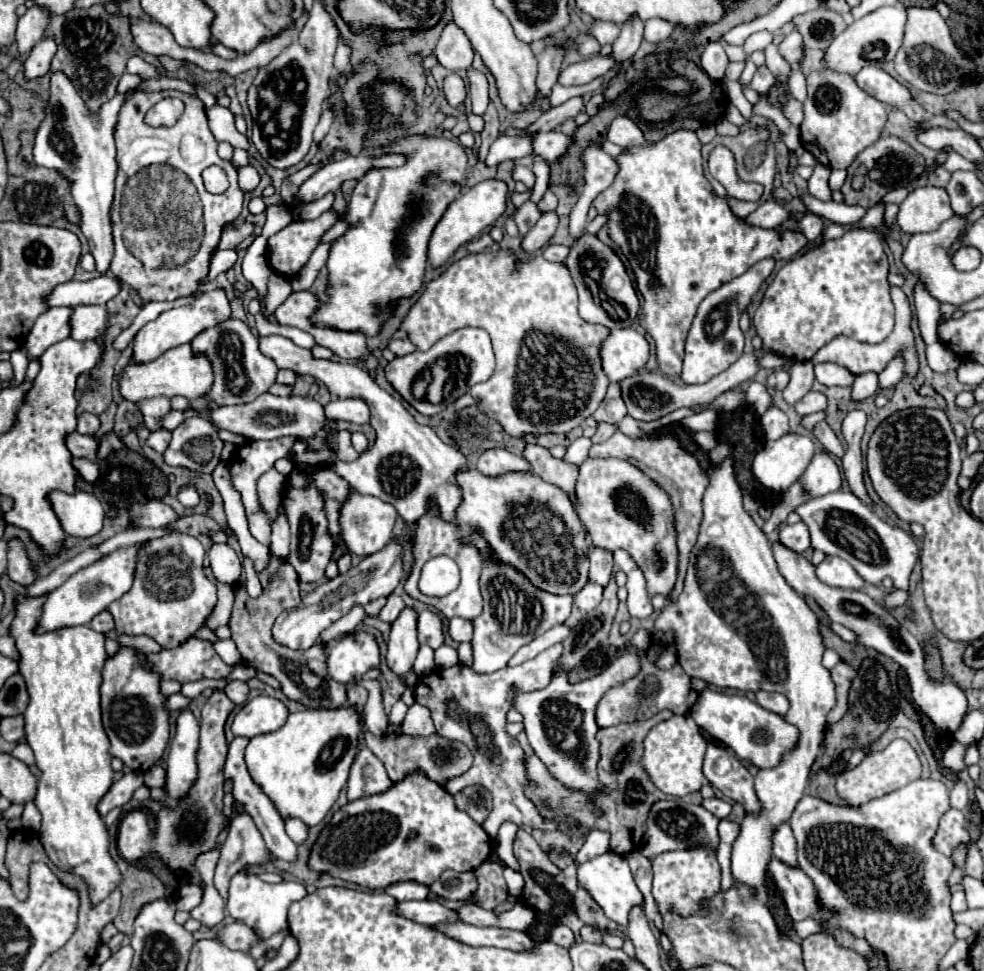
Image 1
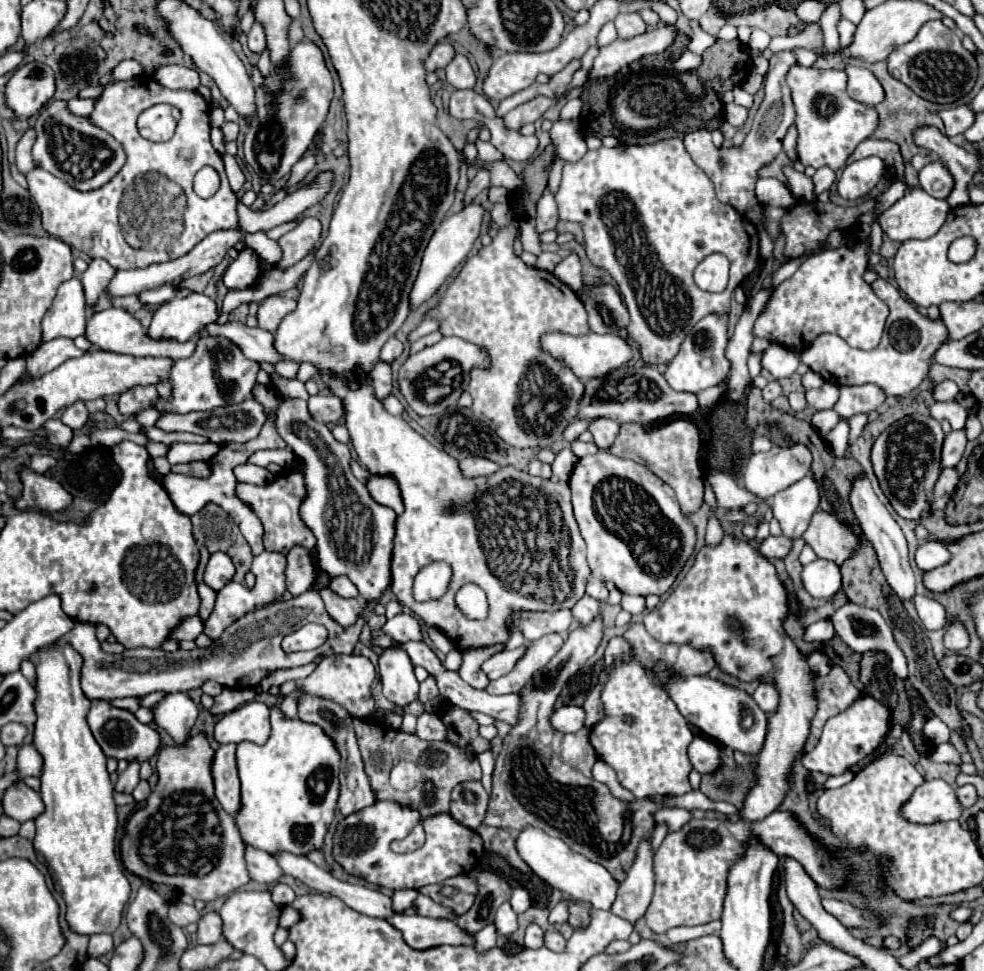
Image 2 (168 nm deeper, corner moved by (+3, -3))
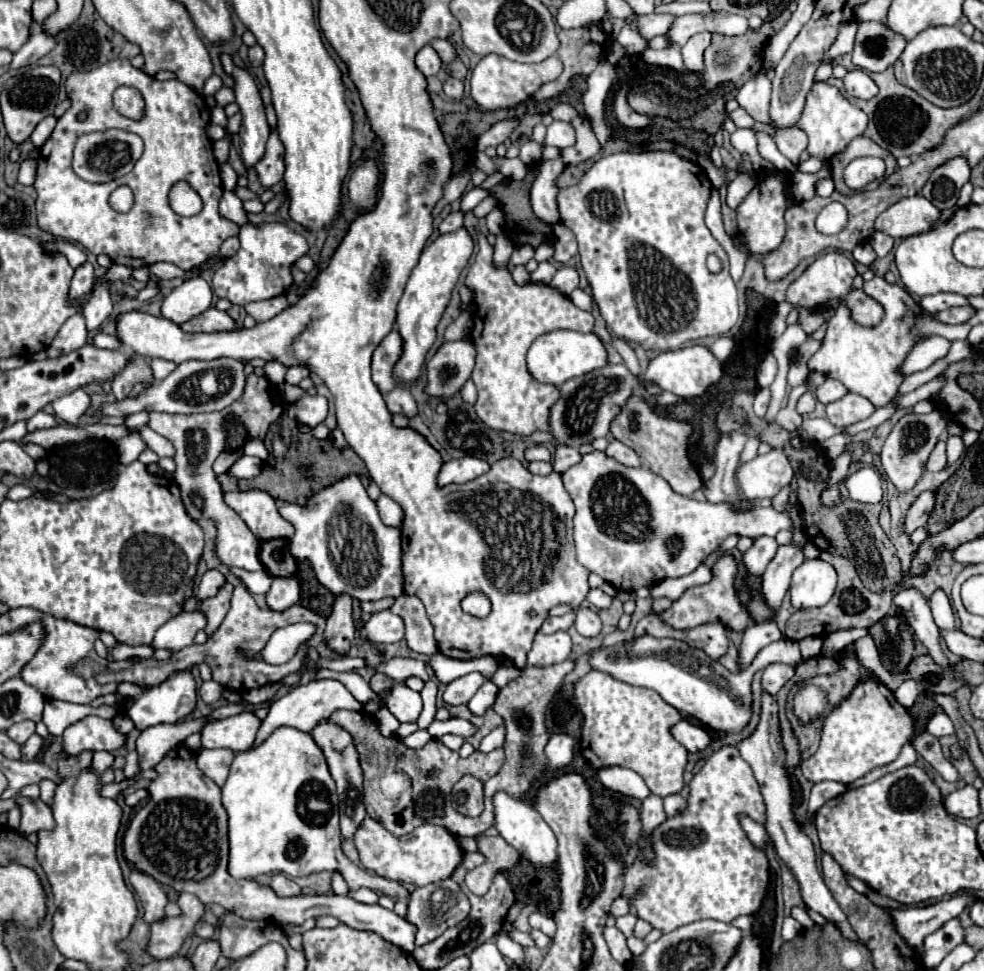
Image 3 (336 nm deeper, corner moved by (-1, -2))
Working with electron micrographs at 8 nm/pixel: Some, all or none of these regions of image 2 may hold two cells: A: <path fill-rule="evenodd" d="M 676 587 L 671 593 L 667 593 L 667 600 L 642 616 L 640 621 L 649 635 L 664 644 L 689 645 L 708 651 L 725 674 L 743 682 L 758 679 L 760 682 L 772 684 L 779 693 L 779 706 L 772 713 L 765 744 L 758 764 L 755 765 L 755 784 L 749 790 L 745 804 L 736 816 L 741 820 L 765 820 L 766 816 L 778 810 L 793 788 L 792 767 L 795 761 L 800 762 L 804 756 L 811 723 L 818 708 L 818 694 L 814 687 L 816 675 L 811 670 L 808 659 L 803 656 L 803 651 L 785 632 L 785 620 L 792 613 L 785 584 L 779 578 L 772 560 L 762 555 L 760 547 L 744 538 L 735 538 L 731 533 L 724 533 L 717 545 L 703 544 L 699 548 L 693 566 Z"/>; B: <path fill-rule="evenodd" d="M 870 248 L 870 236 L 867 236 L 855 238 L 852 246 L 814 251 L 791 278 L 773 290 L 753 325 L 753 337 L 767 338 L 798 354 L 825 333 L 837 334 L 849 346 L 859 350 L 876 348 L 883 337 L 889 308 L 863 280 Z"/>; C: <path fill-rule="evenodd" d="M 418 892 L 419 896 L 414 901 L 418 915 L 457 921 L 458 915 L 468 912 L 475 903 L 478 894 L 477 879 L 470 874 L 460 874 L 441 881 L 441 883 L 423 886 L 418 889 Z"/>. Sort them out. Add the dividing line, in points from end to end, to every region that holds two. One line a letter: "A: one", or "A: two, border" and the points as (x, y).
A: one
B: one
C: two, border (419, 893), (448, 906), (458, 914)

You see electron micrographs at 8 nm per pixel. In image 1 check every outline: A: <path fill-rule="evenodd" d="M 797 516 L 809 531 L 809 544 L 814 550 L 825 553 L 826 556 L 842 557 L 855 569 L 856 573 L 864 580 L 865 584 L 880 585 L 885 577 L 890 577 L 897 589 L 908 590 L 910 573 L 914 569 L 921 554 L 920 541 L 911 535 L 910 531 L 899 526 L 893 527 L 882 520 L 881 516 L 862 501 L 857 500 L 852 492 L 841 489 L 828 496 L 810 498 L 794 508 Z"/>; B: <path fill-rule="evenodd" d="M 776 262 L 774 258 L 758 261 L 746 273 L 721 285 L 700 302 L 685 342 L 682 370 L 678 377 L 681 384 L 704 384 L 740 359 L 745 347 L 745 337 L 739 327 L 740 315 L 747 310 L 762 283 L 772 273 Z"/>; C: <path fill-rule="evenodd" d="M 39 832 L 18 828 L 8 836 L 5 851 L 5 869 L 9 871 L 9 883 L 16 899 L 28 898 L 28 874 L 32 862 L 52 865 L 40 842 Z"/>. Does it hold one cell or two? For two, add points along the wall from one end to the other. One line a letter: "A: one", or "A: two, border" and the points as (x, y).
A: one
B: one
C: one

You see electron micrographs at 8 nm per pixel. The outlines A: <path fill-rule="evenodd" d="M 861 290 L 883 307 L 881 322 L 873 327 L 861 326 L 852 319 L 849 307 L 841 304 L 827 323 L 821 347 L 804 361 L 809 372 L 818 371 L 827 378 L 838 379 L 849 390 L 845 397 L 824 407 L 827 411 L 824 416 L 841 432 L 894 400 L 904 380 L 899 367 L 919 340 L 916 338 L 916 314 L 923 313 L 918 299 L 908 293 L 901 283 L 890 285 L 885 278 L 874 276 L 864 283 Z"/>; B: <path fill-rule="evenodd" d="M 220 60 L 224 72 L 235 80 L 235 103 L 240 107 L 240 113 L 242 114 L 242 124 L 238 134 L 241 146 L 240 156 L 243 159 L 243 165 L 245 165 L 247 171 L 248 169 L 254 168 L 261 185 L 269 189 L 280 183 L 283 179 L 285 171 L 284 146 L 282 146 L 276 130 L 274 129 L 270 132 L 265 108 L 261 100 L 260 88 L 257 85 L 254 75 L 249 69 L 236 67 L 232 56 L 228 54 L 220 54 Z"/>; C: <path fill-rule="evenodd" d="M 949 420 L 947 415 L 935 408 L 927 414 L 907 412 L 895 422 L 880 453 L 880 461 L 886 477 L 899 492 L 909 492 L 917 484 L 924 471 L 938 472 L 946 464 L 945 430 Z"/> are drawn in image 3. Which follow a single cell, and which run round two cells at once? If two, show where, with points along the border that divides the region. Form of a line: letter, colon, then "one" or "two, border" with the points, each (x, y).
A: two, border (849, 392), (855, 392), (864, 396), (876, 408)
B: two, border (270, 132), (265, 143), (265, 151), (254, 167)
C: two, border (944, 436), (928, 454), (924, 470)

